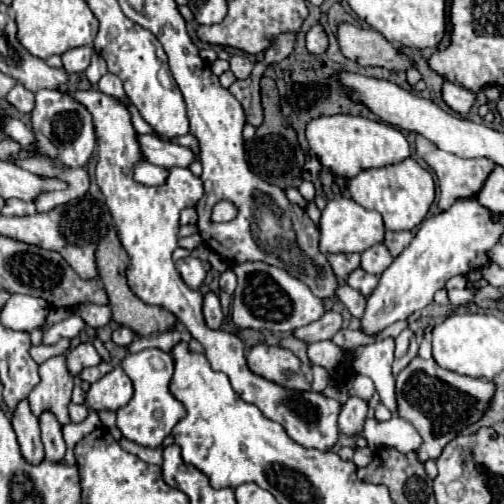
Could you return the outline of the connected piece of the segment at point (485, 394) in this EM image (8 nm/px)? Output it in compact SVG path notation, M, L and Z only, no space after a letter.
M414 358L398 376L396 376L396 398L398 398L398 416L414 424L414 428L424 438L418 448L422 462L428 458L438 458L440 450L454 440L464 428L478 422L494 398L496 384L492 380L480 380L470 376L460 376L456 372L440 368L434 360Z

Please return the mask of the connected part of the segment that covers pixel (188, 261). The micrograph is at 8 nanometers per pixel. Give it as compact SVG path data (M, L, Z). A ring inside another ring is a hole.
M186 256L186 258L178 260L178 262L176 262L176 270L180 272L182 280L184 280L192 290L196 290L196 288L202 284L202 280L206 278L206 270L202 268L202 262L200 262L198 258L194 258L194 256Z

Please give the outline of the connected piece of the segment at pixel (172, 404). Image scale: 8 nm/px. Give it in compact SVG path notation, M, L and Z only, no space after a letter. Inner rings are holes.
M148 348L138 354L128 354L122 360L122 368L134 384L134 396L126 406L116 410L116 426L128 440L144 448L160 448L162 440L172 432L176 422L186 414L184 406L170 392L174 360L170 354L158 348Z

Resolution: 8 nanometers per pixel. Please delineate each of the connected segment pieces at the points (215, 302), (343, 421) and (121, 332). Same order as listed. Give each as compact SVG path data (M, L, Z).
M208 292L208 294L204 296L204 308L202 308L202 310L204 310L206 324L208 324L210 328L220 328L224 314L222 314L220 298L218 298L214 292Z
M348 396L348 400L342 404L340 416L338 416L340 430L344 434L358 436L362 430L362 422L366 418L366 410L368 410L368 404L360 396Z
M118 328L112 332L112 342L118 346L128 346L134 338L134 332L130 328Z

